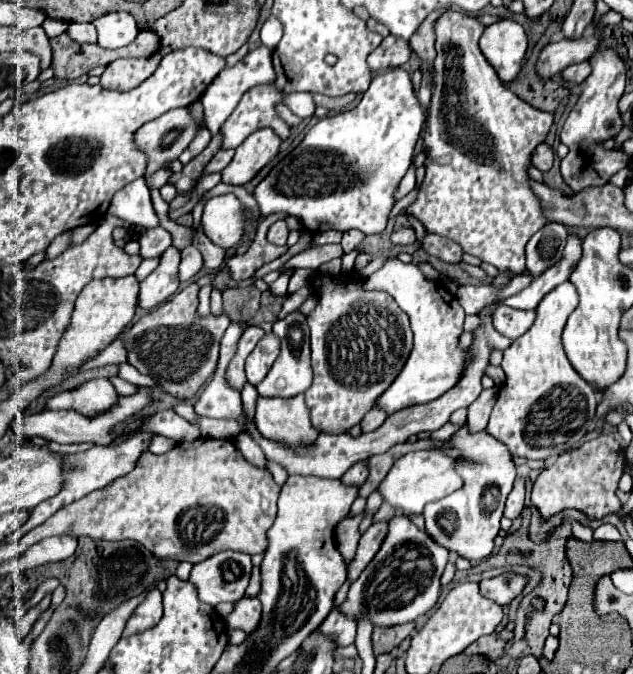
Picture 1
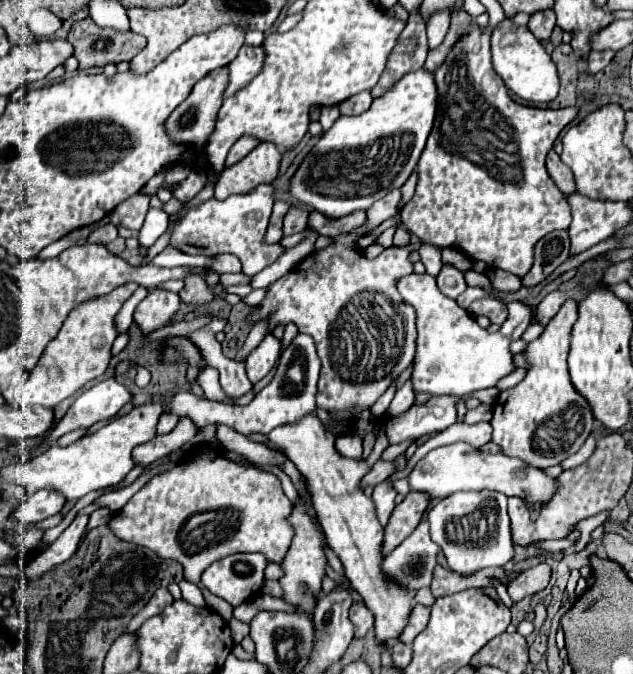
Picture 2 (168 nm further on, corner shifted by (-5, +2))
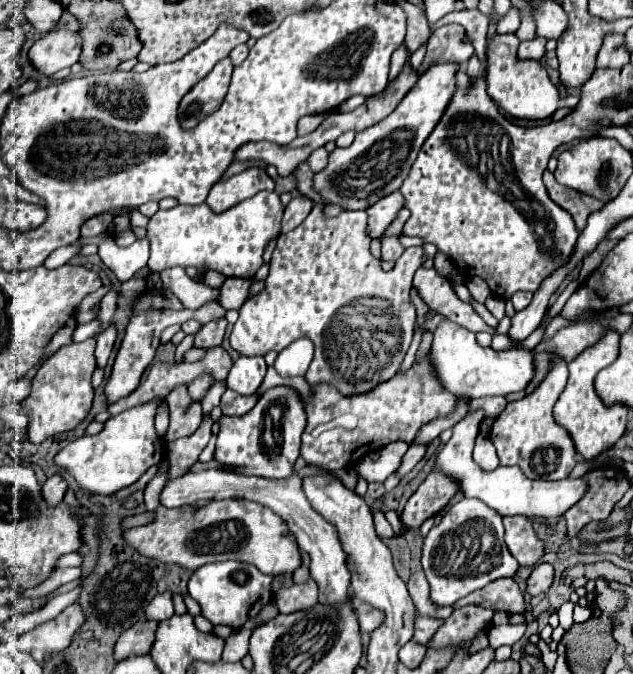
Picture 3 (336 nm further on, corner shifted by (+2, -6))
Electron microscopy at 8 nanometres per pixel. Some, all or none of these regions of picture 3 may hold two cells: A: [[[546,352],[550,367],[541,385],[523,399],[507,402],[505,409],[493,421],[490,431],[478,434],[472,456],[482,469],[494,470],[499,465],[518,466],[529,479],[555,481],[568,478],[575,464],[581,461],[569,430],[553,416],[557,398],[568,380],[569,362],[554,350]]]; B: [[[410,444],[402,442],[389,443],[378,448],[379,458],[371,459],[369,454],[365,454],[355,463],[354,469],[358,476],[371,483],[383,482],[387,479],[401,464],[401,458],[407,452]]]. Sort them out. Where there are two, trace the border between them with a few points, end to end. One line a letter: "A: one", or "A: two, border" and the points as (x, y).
A: two, border (486, 434), (495, 449), (497, 460), (500, 464)
B: one

